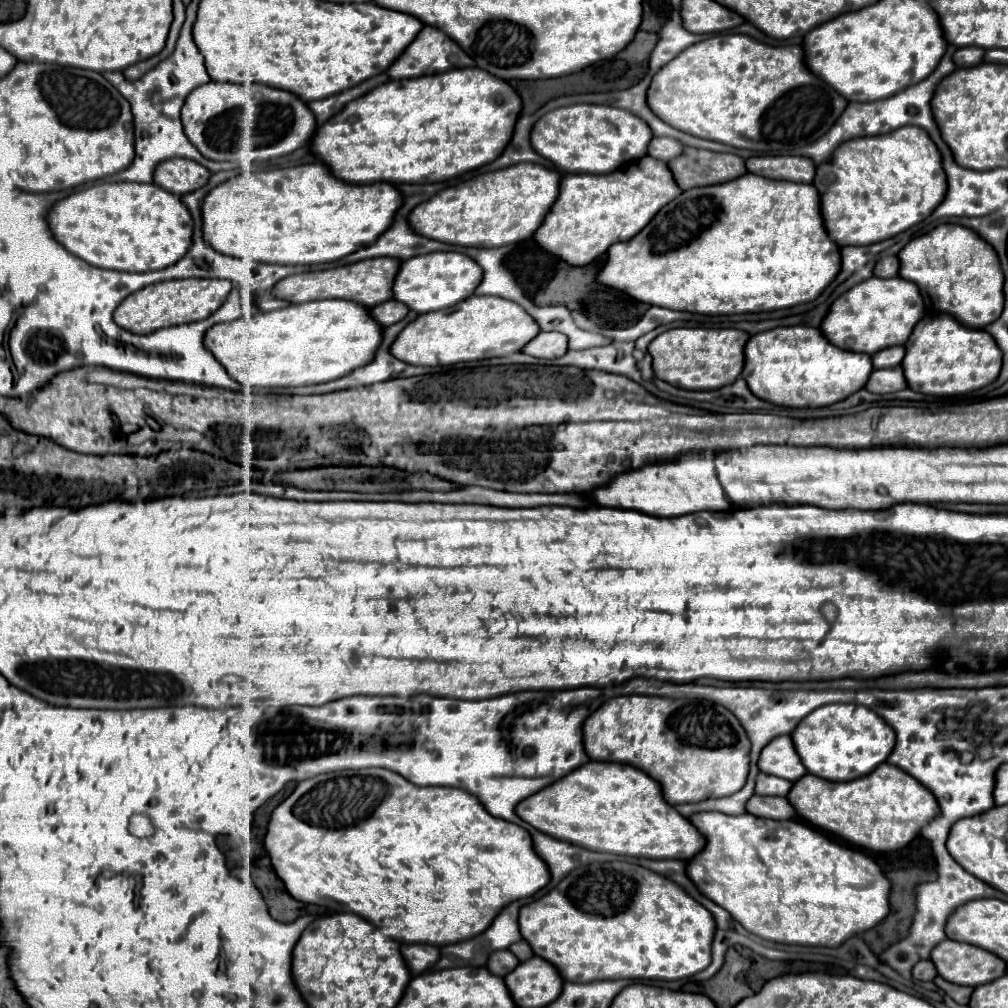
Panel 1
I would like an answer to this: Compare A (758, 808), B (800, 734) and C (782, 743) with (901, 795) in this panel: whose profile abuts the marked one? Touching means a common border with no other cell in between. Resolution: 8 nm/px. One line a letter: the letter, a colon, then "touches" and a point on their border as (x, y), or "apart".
A: touches (793, 809)
B: touches (848, 780)
C: touches (801, 777)

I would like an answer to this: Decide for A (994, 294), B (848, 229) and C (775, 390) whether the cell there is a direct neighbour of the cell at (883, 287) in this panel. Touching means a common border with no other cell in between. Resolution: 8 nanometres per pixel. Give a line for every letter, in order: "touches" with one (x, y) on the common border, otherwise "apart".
A: touches (918, 289)
B: apart
C: touches (841, 347)

